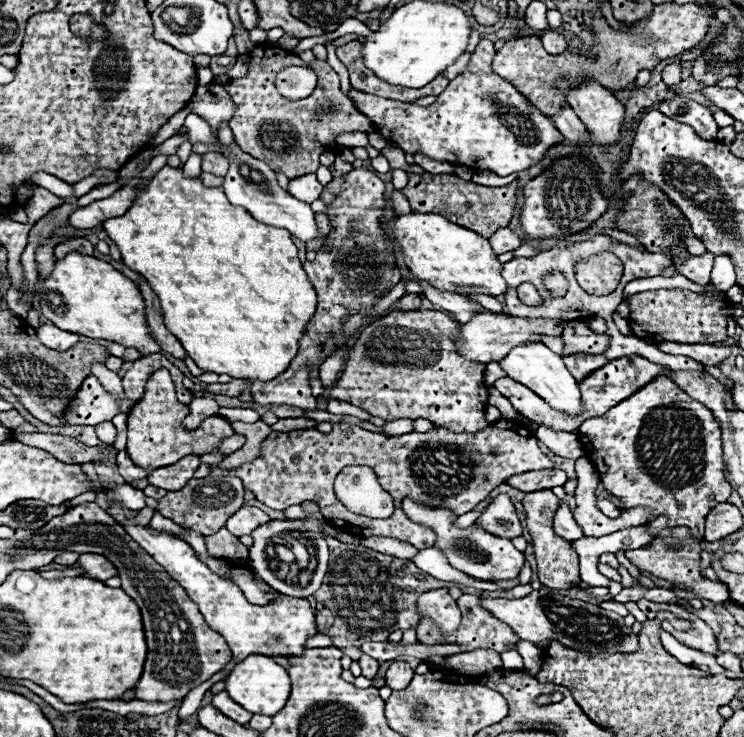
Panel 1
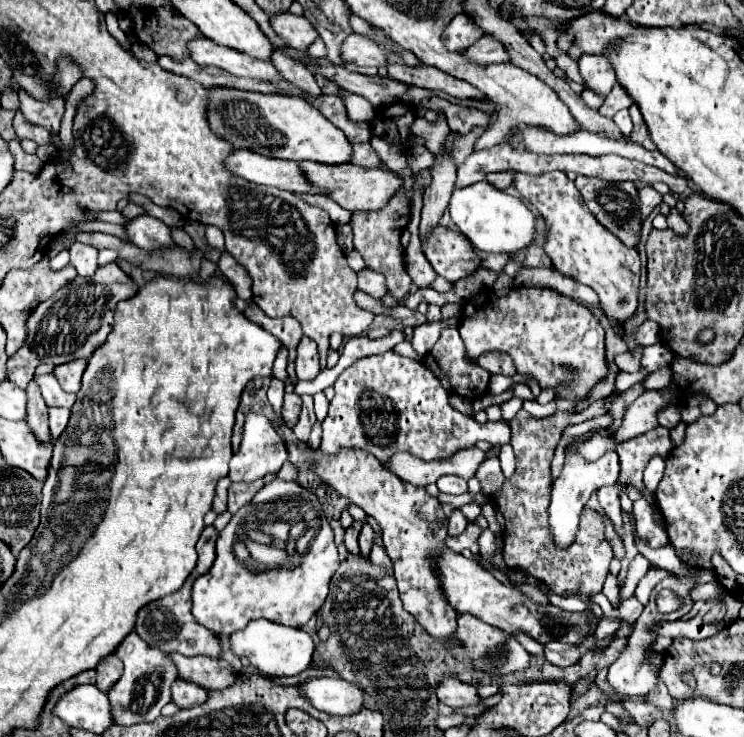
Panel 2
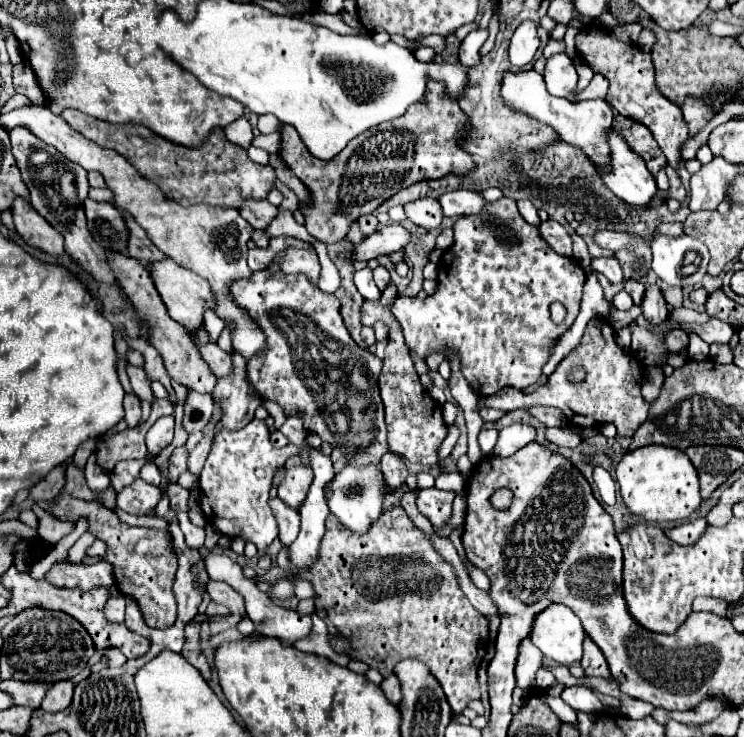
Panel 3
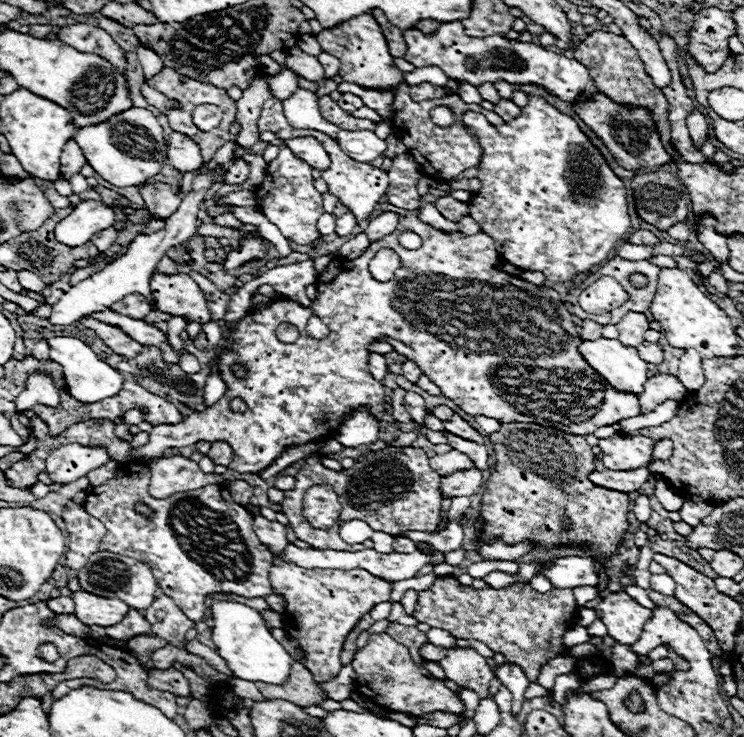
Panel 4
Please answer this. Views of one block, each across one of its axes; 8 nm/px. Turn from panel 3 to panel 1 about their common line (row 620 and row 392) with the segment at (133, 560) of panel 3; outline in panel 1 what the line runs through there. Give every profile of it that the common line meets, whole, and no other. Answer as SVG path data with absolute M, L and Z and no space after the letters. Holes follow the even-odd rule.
M166 370L154 372L146 384L144 398L128 414L128 446L126 446L126 452L134 460L134 464L144 468L146 472L150 472L150 470L156 470L162 466L170 466L170 464L174 464L174 462L182 460L184 456L190 456L190 454L198 454L198 456L208 454L216 448L216 444L222 438L228 438L234 434L232 426L220 416L210 416L200 424L200 428L188 432L182 428L182 420L186 416L188 416L188 406L180 404L176 400L174 382L170 380L170 374Z

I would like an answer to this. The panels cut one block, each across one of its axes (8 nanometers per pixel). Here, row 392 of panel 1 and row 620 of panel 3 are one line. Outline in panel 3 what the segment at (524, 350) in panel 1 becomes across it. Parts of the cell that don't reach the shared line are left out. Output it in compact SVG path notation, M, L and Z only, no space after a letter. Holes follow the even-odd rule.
M552 604L536 616L530 638L542 650L546 660L572 666L582 658L586 632L576 614L562 604Z

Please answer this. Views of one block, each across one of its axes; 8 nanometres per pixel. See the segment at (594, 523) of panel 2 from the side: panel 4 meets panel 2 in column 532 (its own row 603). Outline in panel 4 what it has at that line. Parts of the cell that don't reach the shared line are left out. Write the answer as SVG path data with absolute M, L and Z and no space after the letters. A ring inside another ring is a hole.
M444 576L438 577L430 590L418 592L418 604L412 616L432 628L448 630L454 638L484 642L494 654L504 654L510 664L520 666L530 682L536 682L544 664L552 658L570 654L570 648L562 644L562 636L574 622L576 608L578 604L572 590L550 590L540 594L528 584L514 584L504 590L474 590L458 584L456 578ZM428 610L442 610L448 620L424 620L424 612L428 616Z

